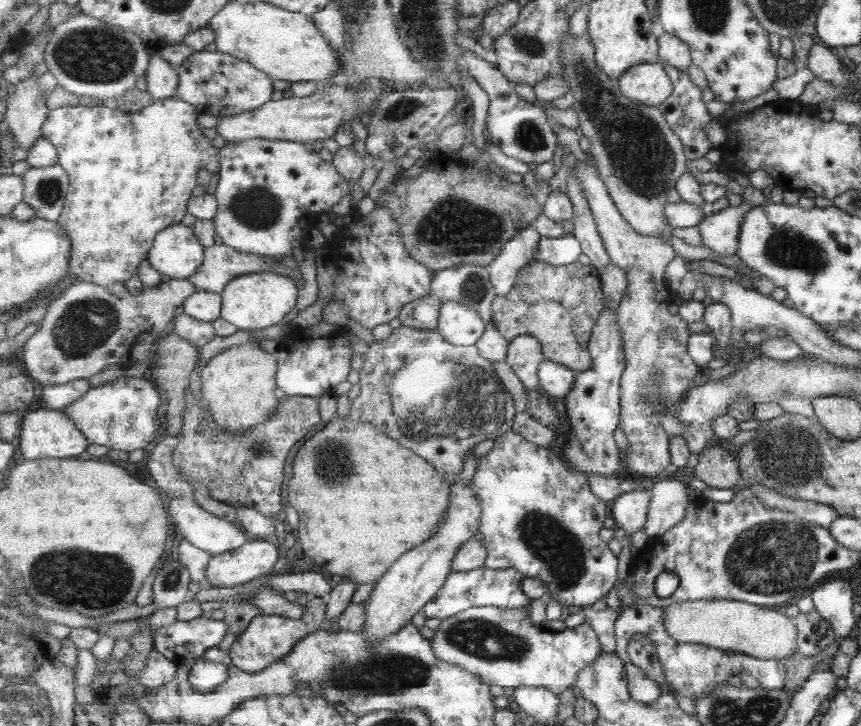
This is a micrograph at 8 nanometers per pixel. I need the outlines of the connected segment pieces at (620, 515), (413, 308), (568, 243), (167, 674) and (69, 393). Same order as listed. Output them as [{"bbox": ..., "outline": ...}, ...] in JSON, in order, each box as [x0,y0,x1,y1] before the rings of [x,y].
[{"bbox":[612,490,651,534],"outline":[[[639,490],[623,493],[612,505],[612,518],[627,534],[643,530],[651,507],[649,491]]]},{"bbox":[399,294,442,330],"outline":[[[431,294],[406,304],[399,316],[401,324],[421,330],[437,330],[442,301]]]},{"bbox":[535,234,583,266],"outline":[[[573,234],[561,238],[542,237],[535,261],[543,261],[555,266],[567,266],[577,262],[583,253],[581,241]]]},{"bbox":[136,649,179,692],"outline":[[[153,649],[144,669],[138,674],[136,682],[145,686],[148,692],[173,682],[179,669],[176,662],[163,656],[157,649]]]},{"bbox":[42,379,91,411],"outline":[[[87,379],[76,380],[69,384],[45,385],[42,391],[43,405],[49,409],[61,411],[67,405],[83,398],[91,389]]]}]

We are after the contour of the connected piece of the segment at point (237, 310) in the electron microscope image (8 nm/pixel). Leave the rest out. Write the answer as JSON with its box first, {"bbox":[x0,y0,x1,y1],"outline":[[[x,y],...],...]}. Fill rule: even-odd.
{"bbox":[222,270,299,330],"outline":[[[273,270],[244,274],[229,282],[222,292],[222,318],[240,330],[263,330],[275,324],[279,325],[297,306],[299,289],[292,278],[277,274]]]}

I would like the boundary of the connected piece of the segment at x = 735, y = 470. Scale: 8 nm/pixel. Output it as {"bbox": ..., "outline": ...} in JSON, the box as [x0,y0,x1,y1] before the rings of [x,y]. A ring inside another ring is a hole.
{"bbox":[694,445,742,489],"outline":[[[726,445],[721,447],[709,446],[700,455],[699,463],[694,475],[711,488],[732,489],[733,486],[737,484],[737,478],[742,478],[736,451],[730,449]]]}

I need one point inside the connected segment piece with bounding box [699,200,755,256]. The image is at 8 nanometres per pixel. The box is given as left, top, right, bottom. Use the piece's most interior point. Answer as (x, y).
(721, 231)

